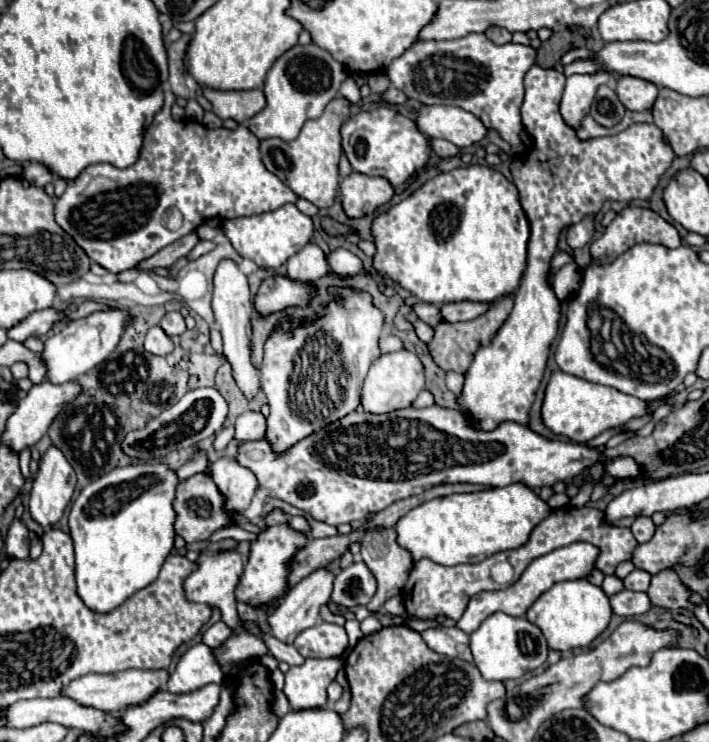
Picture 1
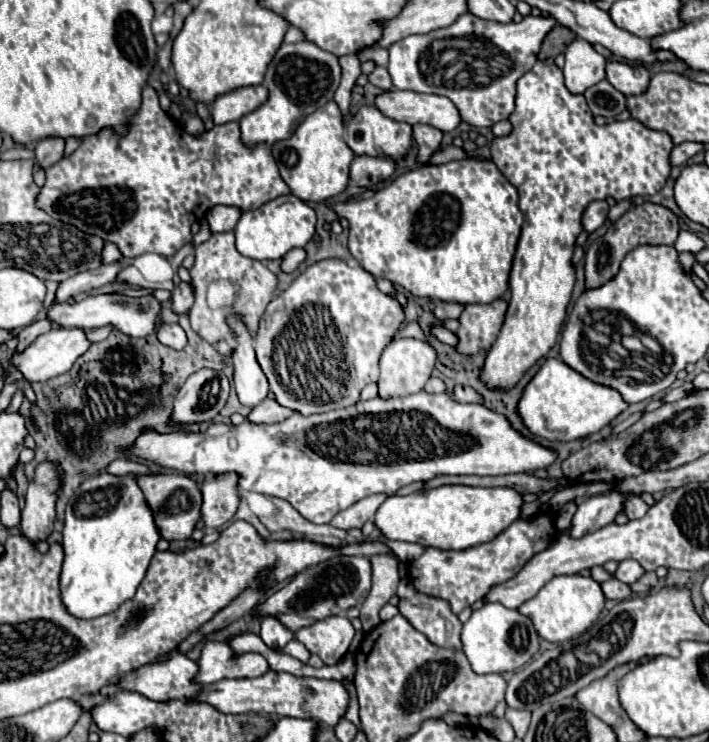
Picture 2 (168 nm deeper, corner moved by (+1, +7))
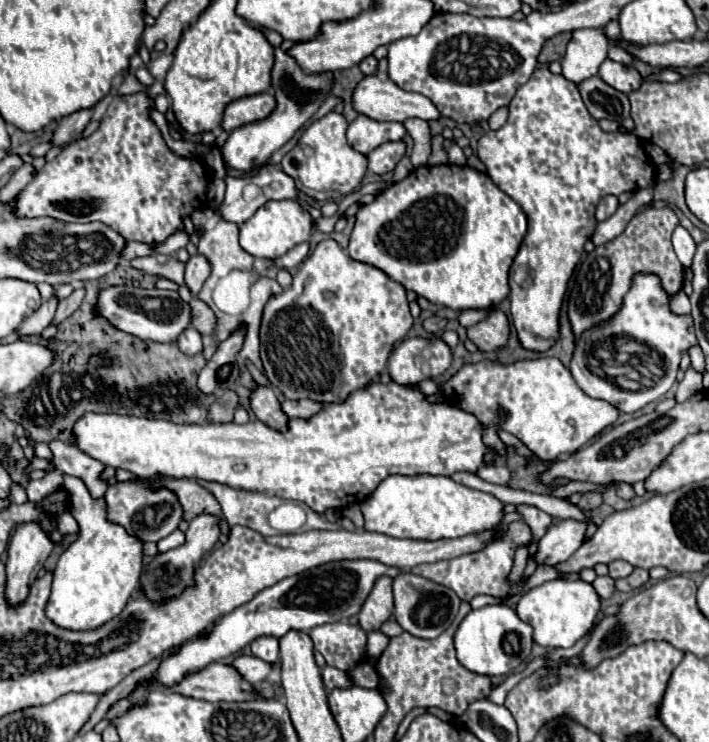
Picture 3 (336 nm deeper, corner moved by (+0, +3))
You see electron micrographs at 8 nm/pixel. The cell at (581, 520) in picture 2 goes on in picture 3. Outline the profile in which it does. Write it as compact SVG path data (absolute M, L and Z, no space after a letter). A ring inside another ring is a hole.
M565 519L551 525L549 531L539 541L539 549L535 555L537 563L555 565L559 561L569 559L571 553L575 553L575 549L579 549L581 541L585 539L589 523L591 519L585 519L585 521Z

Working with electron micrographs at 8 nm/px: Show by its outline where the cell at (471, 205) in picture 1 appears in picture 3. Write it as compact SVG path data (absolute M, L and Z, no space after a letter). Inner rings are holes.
M467 165L419 167L403 181L383 189L375 199L359 207L349 239L349 255L355 261L381 269L389 279L415 291L419 297L449 309L489 309L497 307L507 295L507 273L525 237L527 217L521 207L503 193L487 173Z

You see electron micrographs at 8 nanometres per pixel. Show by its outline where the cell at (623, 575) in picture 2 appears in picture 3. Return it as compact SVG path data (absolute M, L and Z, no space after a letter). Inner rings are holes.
M613 561L609 565L609 575L611 575L611 579L625 579L625 577L629 577L633 573L633 569L635 567L631 563L627 563L627 561Z

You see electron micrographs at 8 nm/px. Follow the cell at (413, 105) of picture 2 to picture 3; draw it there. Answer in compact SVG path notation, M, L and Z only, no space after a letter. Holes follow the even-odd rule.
M377 75L375 77L365 77L355 93L353 93L353 107L357 113L363 113L375 121L399 121L403 123L405 119L423 119L423 121L439 121L441 113L439 109L433 105L433 101L421 93L411 93L411 91L403 91L399 89L393 81L381 81Z

